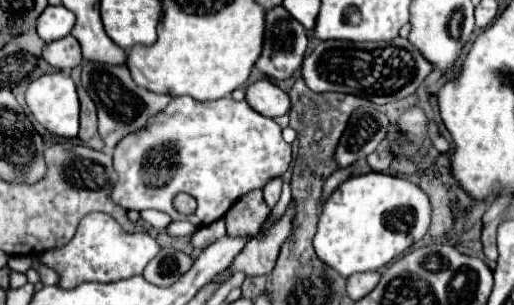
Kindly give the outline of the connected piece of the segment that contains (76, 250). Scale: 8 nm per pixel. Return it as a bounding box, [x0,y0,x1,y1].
[39,213,159,289]

